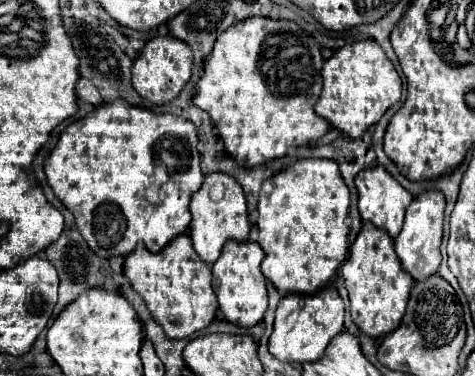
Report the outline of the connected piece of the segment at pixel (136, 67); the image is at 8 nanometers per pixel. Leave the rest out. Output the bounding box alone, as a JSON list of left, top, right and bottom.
[132,37,192,105]

